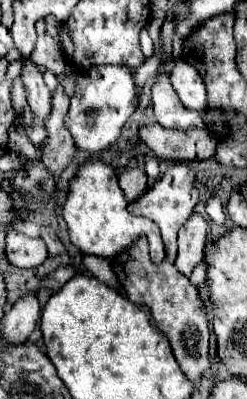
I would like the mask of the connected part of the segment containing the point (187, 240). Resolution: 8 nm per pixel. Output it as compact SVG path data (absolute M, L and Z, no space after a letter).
M192 214L178 232L178 258L176 266L182 274L190 276L192 268L202 260L208 234L208 218L202 214Z

